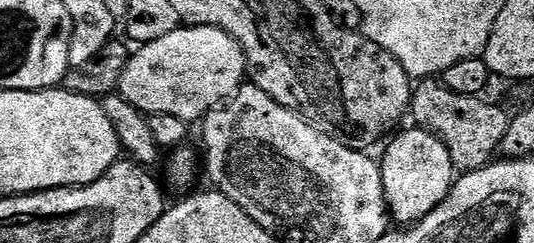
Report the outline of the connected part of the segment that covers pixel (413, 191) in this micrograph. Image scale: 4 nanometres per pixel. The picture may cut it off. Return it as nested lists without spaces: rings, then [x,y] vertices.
[[[417,125],[411,128],[411,131],[399,130],[389,140],[391,143],[386,147],[386,156],[380,159],[386,206],[393,222],[398,225],[416,224],[432,213],[432,209],[446,200],[456,178],[456,168],[444,141]]]

